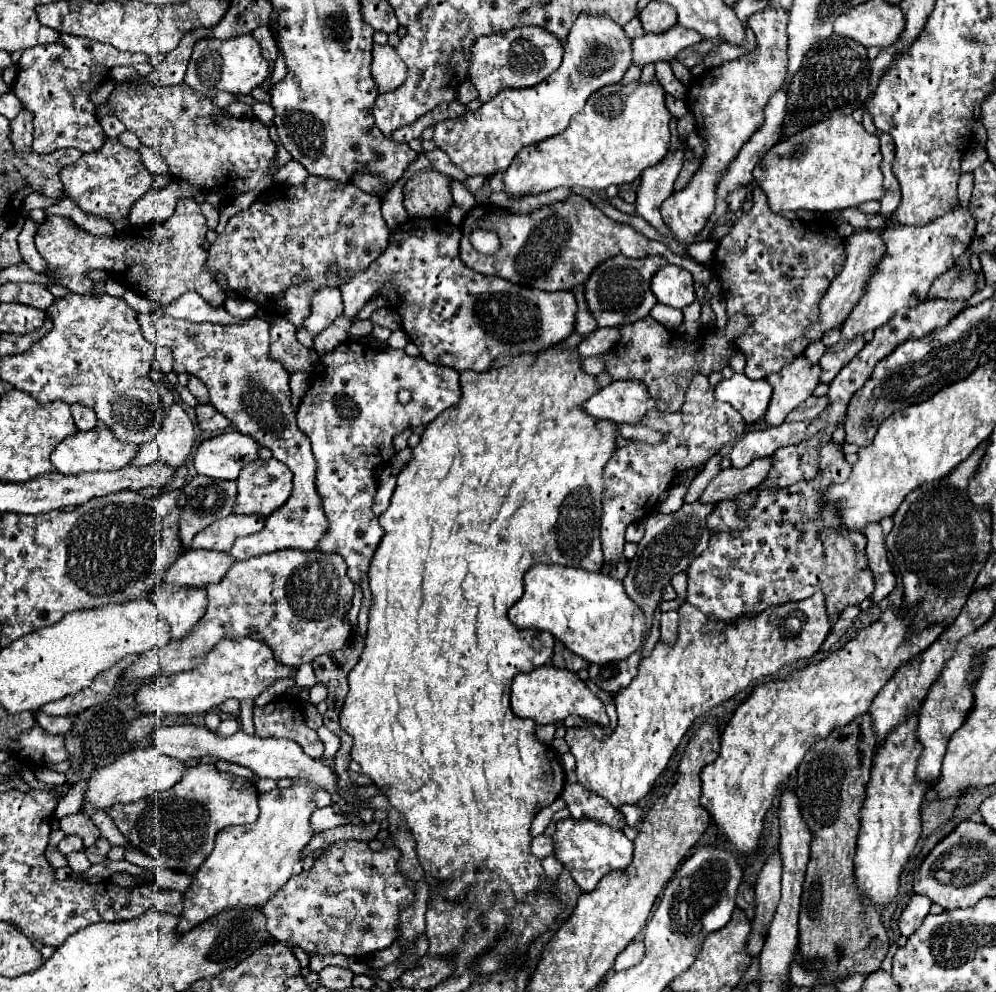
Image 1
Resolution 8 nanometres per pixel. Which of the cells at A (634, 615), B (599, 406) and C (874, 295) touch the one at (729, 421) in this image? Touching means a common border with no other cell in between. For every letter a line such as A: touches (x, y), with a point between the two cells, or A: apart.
A: touches (615, 578)
B: touches (646, 413)
C: apart

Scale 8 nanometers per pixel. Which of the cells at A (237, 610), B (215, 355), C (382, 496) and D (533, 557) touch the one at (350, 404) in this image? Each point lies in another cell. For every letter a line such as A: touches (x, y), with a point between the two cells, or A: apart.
A: touches (343, 562)
B: touches (315, 476)
C: touches (373, 501)
D: touches (452, 404)

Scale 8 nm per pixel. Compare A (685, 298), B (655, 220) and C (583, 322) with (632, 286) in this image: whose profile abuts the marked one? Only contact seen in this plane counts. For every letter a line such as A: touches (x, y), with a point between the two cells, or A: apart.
A: touches (650, 283)
B: apart
C: touches (587, 307)

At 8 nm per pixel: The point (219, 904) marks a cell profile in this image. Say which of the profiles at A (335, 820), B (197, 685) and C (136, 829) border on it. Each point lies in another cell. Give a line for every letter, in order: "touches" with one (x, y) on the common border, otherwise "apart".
A: touches (310, 821)
B: apart
C: touches (228, 826)

